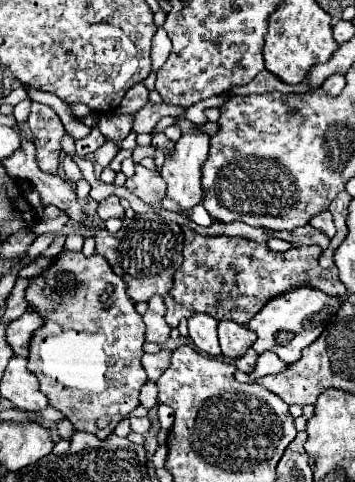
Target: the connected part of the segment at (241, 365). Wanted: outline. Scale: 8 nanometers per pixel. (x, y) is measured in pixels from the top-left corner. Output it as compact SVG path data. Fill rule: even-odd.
M250 347L242 357L238 357L236 361L234 361L234 365L240 369L240 371L244 371L244 373L250 373L250 371L254 371L254 365L256 365L256 359L258 359L258 353Z

